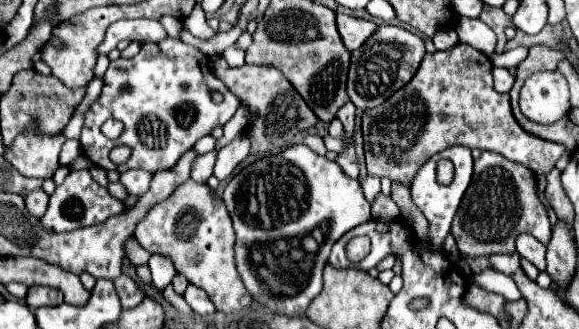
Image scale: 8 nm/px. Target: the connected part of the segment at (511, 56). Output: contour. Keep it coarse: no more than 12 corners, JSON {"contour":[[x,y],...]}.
{"contour":[[520,46],[504,54],[492,54],[494,66],[516,68],[528,54]]}

